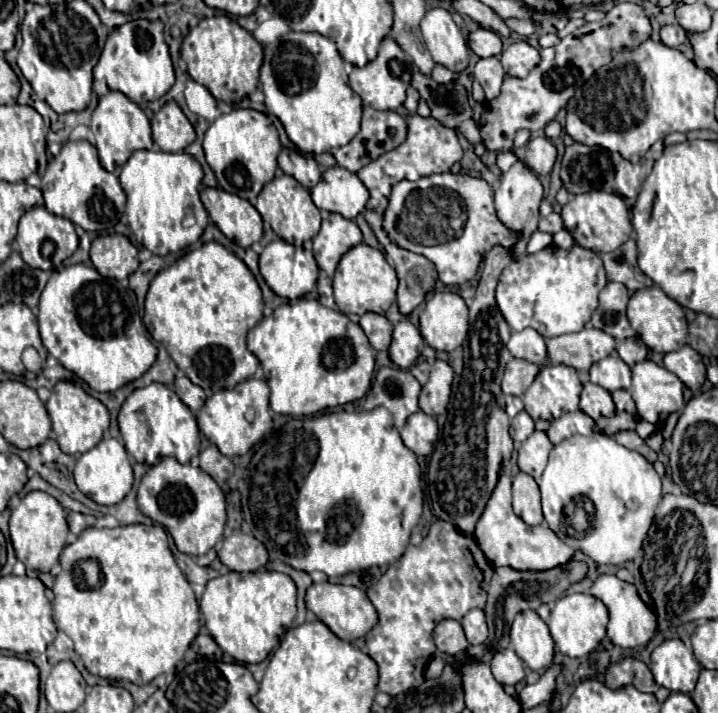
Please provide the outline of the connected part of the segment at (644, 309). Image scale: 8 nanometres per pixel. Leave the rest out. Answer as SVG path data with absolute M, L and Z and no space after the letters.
M658 286L636 290L632 294L628 302L628 320L652 352L666 354L666 352L680 350L686 344L688 322L684 316L684 308L678 302L674 302L670 296L666 296Z

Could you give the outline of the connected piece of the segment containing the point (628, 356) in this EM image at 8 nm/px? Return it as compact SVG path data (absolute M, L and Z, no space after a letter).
M626 338L624 342L618 342L616 352L628 366L634 366L636 362L646 360L648 356L648 348L638 338Z

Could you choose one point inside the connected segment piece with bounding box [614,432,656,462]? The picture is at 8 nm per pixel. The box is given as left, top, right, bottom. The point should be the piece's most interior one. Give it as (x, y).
(631, 440)

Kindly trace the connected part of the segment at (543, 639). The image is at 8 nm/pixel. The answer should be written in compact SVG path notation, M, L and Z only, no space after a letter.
M524 610L516 616L510 630L510 640L514 652L524 660L528 668L538 672L552 664L554 642L550 630L534 610Z

